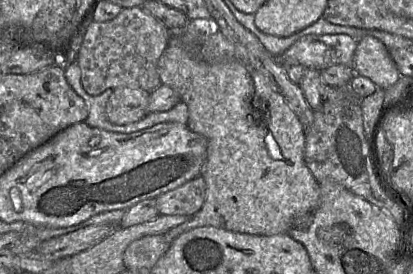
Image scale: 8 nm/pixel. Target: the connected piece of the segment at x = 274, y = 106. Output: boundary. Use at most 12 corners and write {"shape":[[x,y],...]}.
{"shape":[[172,31],[162,84],[206,138],[206,199],[169,230],[287,233],[320,184],[254,67]]}

